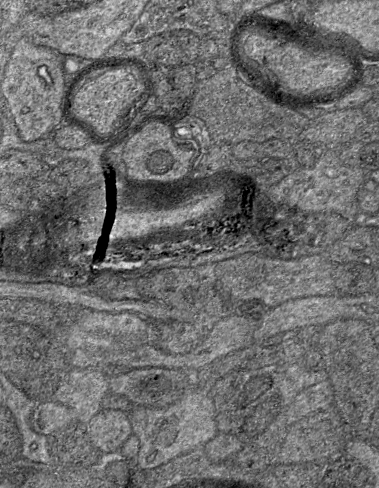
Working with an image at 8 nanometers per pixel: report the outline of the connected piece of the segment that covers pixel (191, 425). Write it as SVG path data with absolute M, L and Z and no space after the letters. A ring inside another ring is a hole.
M198 387L189 388L180 399L165 408L133 406L128 415L132 432L140 442L139 452L134 460L135 465L142 470L156 468L180 455L204 448L205 444L218 434L213 401L208 392Z

